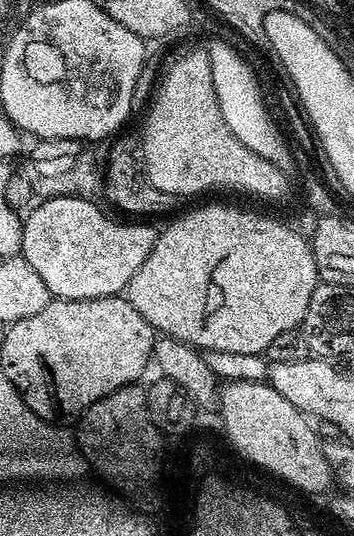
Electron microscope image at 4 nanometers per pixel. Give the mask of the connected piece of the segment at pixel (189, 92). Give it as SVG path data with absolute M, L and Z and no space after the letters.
M203 48L181 55L168 68L167 75L164 76L163 83L151 102L147 123L143 126L141 162L153 188L176 196L199 194L210 186L228 186L231 190L244 190L245 193L256 194L259 198L279 198L286 192L289 179L286 173L280 171L269 160L263 159L257 152L250 151L229 130L218 106L217 92L214 91L210 56Z

